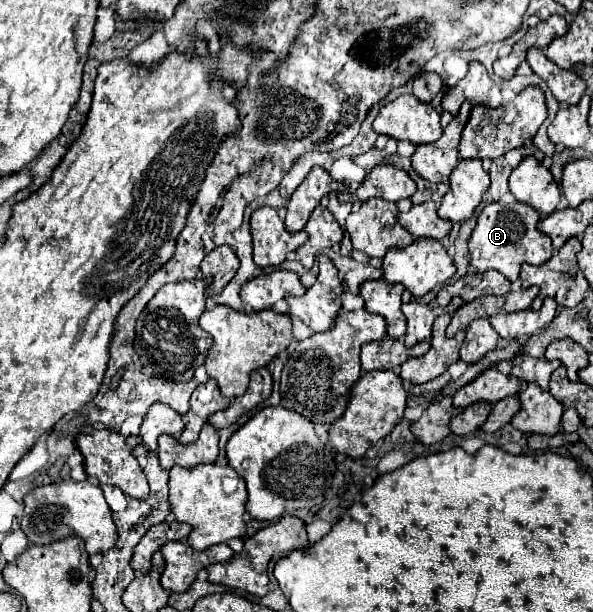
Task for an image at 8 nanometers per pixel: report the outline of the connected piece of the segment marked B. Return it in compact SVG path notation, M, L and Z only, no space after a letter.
M492 202L482 208L476 228L472 230L472 236L468 240L470 250L470 264L476 268L476 272L486 270L498 270L508 280L516 280L520 274L522 264L544 264L552 256L552 240L538 232L536 224L540 220L540 214L522 202Z

